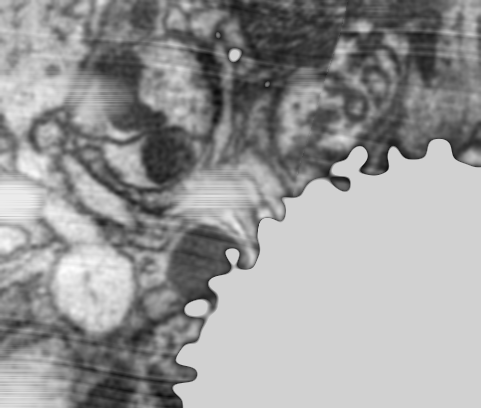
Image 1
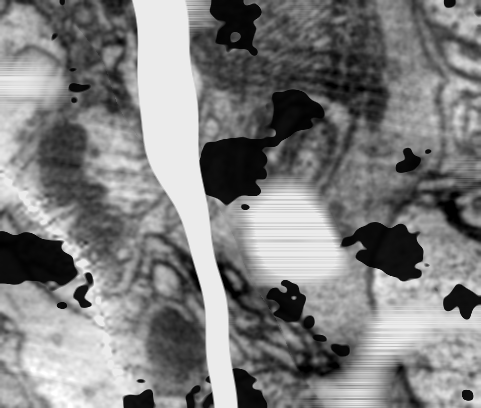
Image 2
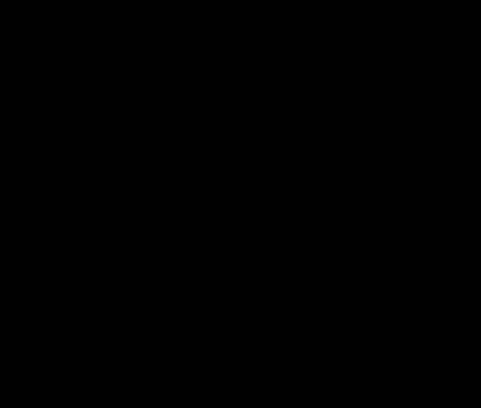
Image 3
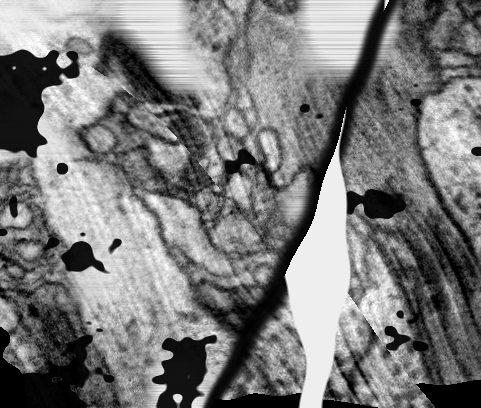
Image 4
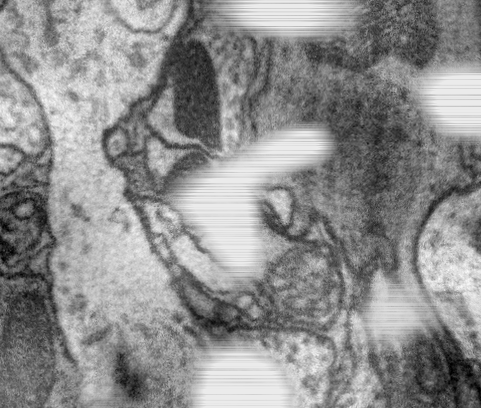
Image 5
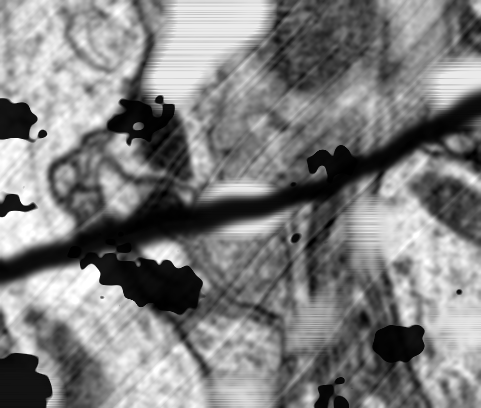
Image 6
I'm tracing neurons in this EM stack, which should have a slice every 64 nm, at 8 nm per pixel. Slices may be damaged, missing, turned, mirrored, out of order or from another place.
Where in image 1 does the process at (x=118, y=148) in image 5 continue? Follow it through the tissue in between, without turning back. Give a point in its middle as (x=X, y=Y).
(x=51, y=132)

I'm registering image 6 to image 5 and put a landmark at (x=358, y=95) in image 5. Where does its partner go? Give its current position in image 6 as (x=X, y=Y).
(x=323, y=119)

